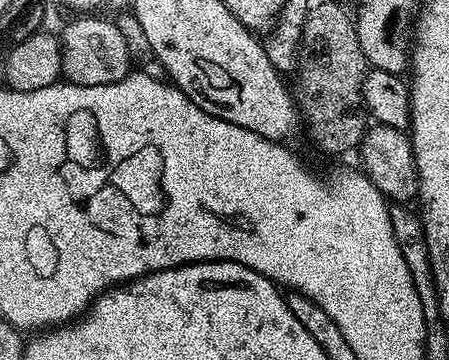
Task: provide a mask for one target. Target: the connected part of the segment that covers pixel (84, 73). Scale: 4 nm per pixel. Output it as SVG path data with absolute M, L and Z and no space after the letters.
M75 17L75 20L61 31L63 44L62 78L69 83L82 87L119 83L127 75L132 74L133 66L129 48L121 29L111 19L95 19L99 17Z

